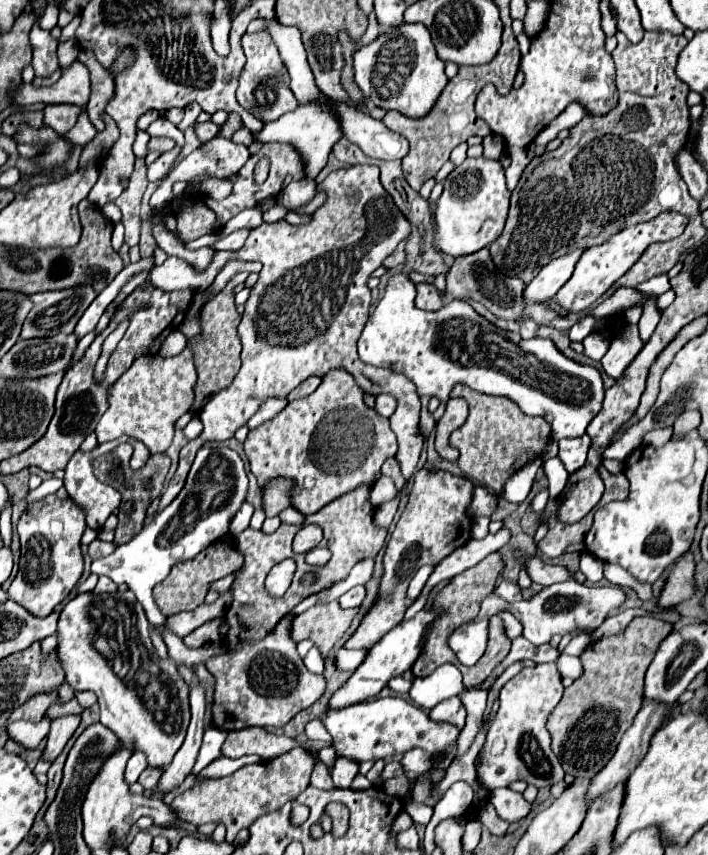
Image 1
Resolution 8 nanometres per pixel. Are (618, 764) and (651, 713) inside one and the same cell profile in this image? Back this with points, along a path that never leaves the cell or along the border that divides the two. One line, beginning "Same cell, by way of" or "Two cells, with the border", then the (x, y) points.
Same cell, by way of (633, 737)

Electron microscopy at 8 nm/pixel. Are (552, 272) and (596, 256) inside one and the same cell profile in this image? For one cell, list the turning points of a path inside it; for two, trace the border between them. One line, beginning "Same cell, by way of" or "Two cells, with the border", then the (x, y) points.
Two cells, with the border (554, 299), (559, 289), (573, 275), (575, 265), (581, 258), (584, 250)

